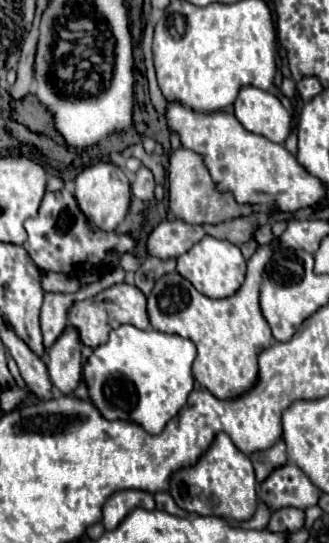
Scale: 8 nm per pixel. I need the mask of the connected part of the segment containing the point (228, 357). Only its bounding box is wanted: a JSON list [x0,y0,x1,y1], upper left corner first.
[148,237,280,399]

